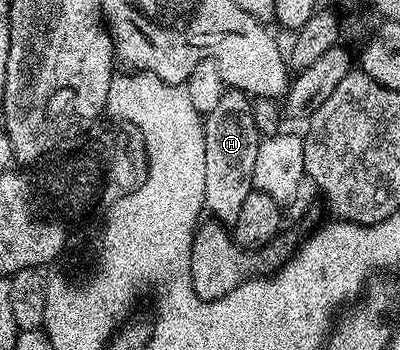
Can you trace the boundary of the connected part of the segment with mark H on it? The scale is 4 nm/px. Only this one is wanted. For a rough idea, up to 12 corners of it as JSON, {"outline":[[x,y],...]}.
{"outline":[[248,93],[203,120],[205,208],[232,226],[261,135]]}

